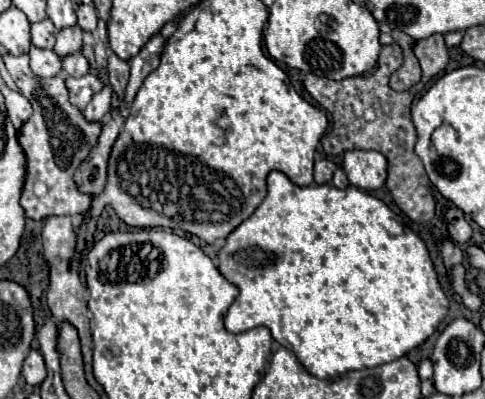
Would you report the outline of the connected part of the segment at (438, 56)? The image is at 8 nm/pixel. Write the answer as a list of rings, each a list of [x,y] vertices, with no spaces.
[[[434,34],[426,40],[416,42],[414,52],[424,54],[424,76],[422,76],[420,84],[428,84],[448,64],[448,50],[446,50],[442,34]]]

